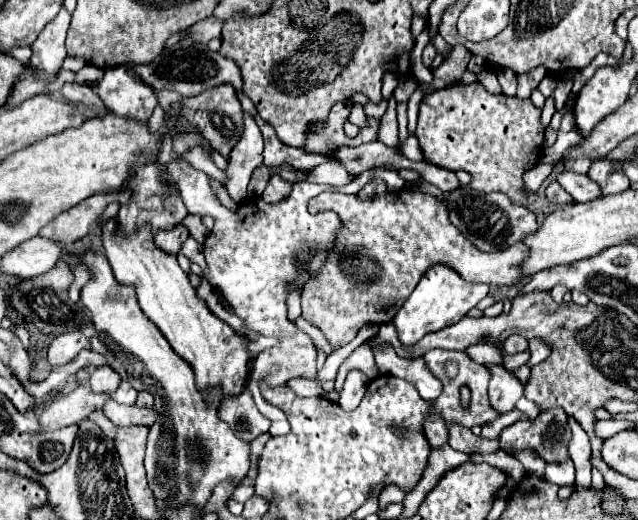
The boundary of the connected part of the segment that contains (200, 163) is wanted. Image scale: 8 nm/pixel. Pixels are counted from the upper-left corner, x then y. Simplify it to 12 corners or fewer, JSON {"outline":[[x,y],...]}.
{"outline":[[201,147],[185,153],[182,158],[223,185],[224,172],[204,153]]}

